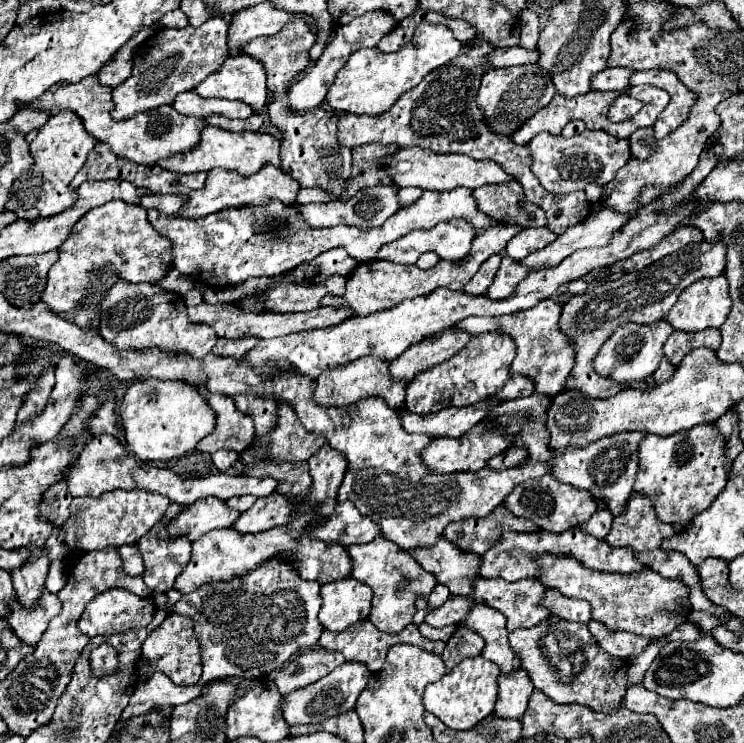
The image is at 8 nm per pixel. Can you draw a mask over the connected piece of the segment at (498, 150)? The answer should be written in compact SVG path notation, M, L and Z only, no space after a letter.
M472 39L462 45L462 51L452 61L428 73L416 89L404 93L404 97L400 97L400 101L396 101L396 105L388 113L380 117L354 115L354 113L342 115L340 129L338 129L340 143L348 147L356 147L372 141L378 141L382 145L396 143L400 147L422 147L436 153L464 153L472 159L496 161L508 175L512 175L518 183L522 183L528 201L544 209L548 217L546 227L552 233L562 235L568 227L588 217L588 213L592 211L592 203L586 199L584 191L576 191L570 195L548 193L540 185L540 181L536 181L536 175L530 171L532 165L530 149L520 147L512 143L508 137L490 131L484 119L484 111L476 105L476 93L480 89L482 75L486 73L486 61L488 61L486 57L492 49L494 47L490 41Z

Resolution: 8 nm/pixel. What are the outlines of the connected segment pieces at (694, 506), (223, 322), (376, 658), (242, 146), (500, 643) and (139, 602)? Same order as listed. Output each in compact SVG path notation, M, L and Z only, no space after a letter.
M696 425L688 431L680 431L670 437L660 435L646 435L638 445L638 477L634 491L646 493L656 507L656 515L660 521L686 527L692 517L708 509L720 489L724 489L728 477L726 477L726 437L714 427L714 425Z
M200 303L196 307L188 309L188 317L192 323L206 323L216 329L218 337L260 337L260 339L272 339L282 337L298 331L310 331L310 329L324 329L340 325L342 321L354 317L350 309L336 309L336 307L320 307L308 313L248 313L240 307L234 307L232 303Z
M368 619L358 621L358 623L350 625L348 629L340 631L340 633L324 631L322 637L320 637L320 647L328 649L328 651L340 651L340 653L346 657L346 661L362 663L362 665L366 665L370 671L380 671L380 669L382 669L382 665L384 665L384 661L386 661L386 653L388 653L388 649L390 649L392 645L396 645L396 643L418 645L418 647L422 647L422 649L426 649L426 651L436 653L436 655L442 655L442 651L444 651L444 647L446 647L442 641L430 641L430 639L424 639L424 637L420 635L420 631L418 631L416 625L408 625L408 627L404 627L404 631L394 633L394 635L388 635L388 633L378 631Z
M206 125L194 149L186 153L176 153L164 161L156 161L156 165L160 165L162 169L174 171L174 173L200 173L200 171L212 171L220 167L220 169L238 171L240 175L246 175L246 177L254 175L260 167L268 163L280 165L280 139L272 135L264 135L264 133L254 133L254 131L232 133L232 131L224 131L220 127L210 127L210 125Z
M474 605L462 625L468 625L476 629L484 641L484 657L500 665L504 675L510 675L520 669L520 659L512 651L508 643L508 631L506 631L506 619L496 609L490 609L486 605Z
M108 589L100 595L96 595L92 599L92 603L86 605L86 611L82 613L80 621L78 621L78 629L82 633L86 633L88 637L96 637L96 635L116 635L128 629L140 629L146 627L152 617L154 617L156 605L152 599L144 599L144 597L136 597L132 593L128 593L126 589Z

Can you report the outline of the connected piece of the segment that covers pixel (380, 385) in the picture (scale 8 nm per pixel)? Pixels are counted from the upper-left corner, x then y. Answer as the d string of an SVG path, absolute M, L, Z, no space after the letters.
M364 357L360 361L354 361L352 365L344 365L340 369L332 369L328 373L322 373L322 377L316 379L316 395L314 401L324 407L346 407L352 405L364 397L382 397L390 409L400 409L404 405L406 397L406 381L396 381L390 377L388 371L390 361L380 357Z

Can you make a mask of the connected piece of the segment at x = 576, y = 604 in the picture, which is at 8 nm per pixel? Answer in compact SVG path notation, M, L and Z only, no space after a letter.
M546 589L546 595L540 599L540 605L544 609L550 609L550 615L558 617L558 619L580 621L580 623L588 623L592 619L588 601L568 599L556 589Z

